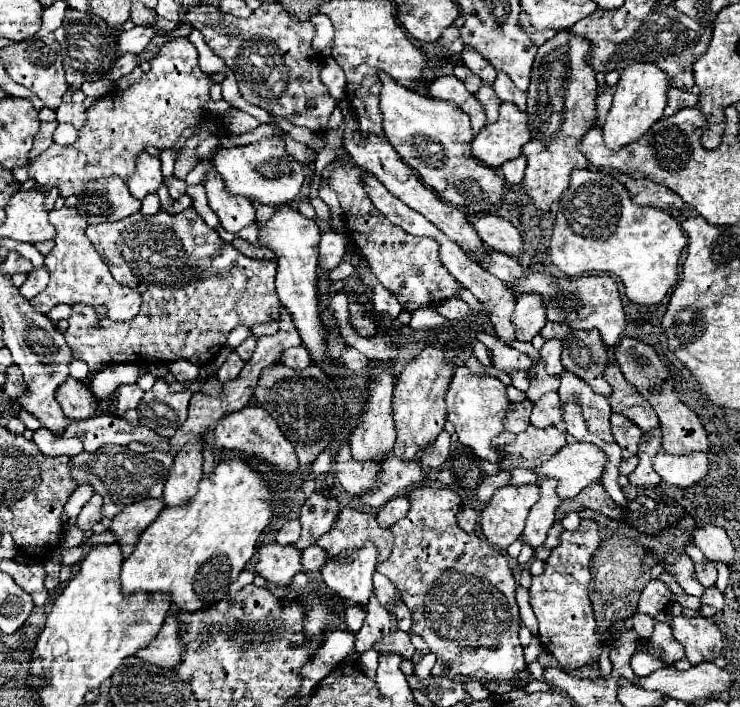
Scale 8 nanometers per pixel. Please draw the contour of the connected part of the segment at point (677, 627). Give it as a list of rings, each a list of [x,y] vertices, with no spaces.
[[[677,616],[673,618],[671,628],[677,642],[683,644],[685,656],[693,666],[707,662],[709,658],[721,656],[723,636],[715,622],[703,616],[697,616],[697,618]]]

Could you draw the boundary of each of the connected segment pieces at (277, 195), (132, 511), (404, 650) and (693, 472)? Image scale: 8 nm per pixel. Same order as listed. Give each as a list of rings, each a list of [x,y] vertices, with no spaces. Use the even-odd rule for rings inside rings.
[[[265,138],[245,148],[221,148],[213,156],[213,164],[223,178],[229,196],[245,196],[265,206],[283,206],[299,198],[299,190],[305,182],[303,164],[285,152],[285,142],[279,138]]]
[[[161,498],[159,500],[141,500],[137,504],[131,504],[129,508],[125,508],[121,514],[117,514],[113,518],[111,524],[111,534],[115,536],[117,546],[123,552],[123,558],[127,558],[133,552],[133,546],[141,534],[141,530],[145,530],[163,510]]]
[[[397,630],[393,634],[383,635],[373,648],[378,652],[388,652],[388,650],[391,650],[393,653],[401,654],[405,660],[411,660],[416,652],[409,634],[401,632],[401,630]]]
[[[659,452],[653,458],[653,468],[667,484],[687,488],[707,476],[709,460],[703,452],[693,452],[689,456],[673,456],[667,452]]]

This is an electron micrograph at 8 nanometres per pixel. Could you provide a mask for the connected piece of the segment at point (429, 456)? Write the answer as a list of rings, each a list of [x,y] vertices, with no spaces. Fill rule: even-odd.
[[[441,432],[437,436],[437,440],[433,442],[433,448],[429,448],[429,452],[425,452],[425,456],[421,456],[421,464],[425,468],[439,468],[447,456],[449,456],[449,432]]]

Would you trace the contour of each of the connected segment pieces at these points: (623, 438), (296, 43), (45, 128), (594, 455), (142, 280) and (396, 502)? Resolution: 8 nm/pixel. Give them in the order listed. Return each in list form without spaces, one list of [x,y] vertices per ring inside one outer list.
[[[613,412],[611,414],[611,432],[613,432],[615,442],[623,450],[623,458],[631,458],[631,456],[637,454],[637,444],[641,440],[641,434],[643,432],[633,422],[629,422],[619,412]]]
[[[279,2],[261,4],[249,18],[225,14],[215,6],[195,6],[185,18],[235,72],[239,92],[249,104],[285,118],[295,126],[305,126],[311,132],[321,134],[327,130],[329,114],[337,102],[325,92],[319,80],[325,58],[311,44],[315,36],[315,24],[311,20],[293,18]]]
[[[41,122],[39,132],[37,132],[35,140],[33,140],[33,148],[29,152],[29,160],[41,156],[53,144],[53,132],[55,132],[55,128],[57,128],[57,122]]]
[[[569,442],[547,464],[541,464],[537,474],[541,478],[557,478],[557,494],[565,500],[575,498],[589,484],[601,482],[605,464],[607,456],[595,444]]]
[[[187,208],[175,216],[163,210],[155,216],[143,216],[137,212],[119,222],[93,224],[87,228],[87,238],[109,266],[113,278],[119,284],[137,290],[143,298],[141,310],[131,322],[100,322],[93,307],[84,304],[72,306],[69,328],[63,336],[73,352],[73,358],[87,362],[91,372],[97,372],[99,366],[113,362],[149,368],[169,364],[179,358],[205,366],[211,362],[211,358],[215,360],[235,326],[243,324],[251,328],[279,320],[281,316],[281,302],[275,292],[277,260],[243,256],[229,242],[219,238],[219,234],[203,220],[197,220],[197,212],[193,208]]]
[[[397,496],[397,498],[389,500],[383,508],[379,508],[377,522],[379,522],[381,528],[389,528],[389,526],[397,524],[401,518],[405,518],[407,512],[409,512],[409,498]]]

